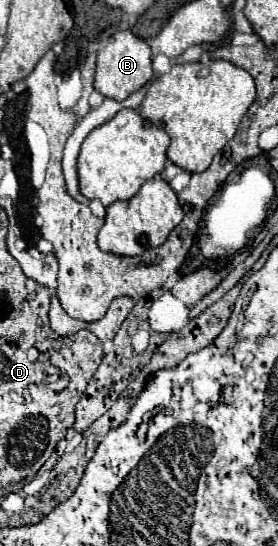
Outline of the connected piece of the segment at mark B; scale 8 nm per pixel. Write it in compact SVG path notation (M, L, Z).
M131 30L119 31L113 34L97 54L95 66L95 90L111 100L125 100L141 86L145 86L153 78L151 68L151 48L145 40L131 34Z

